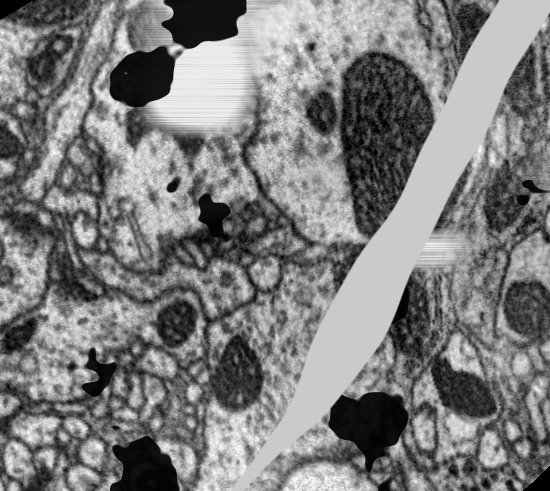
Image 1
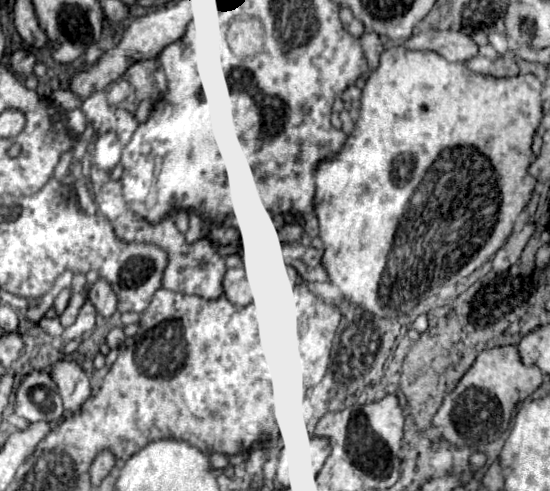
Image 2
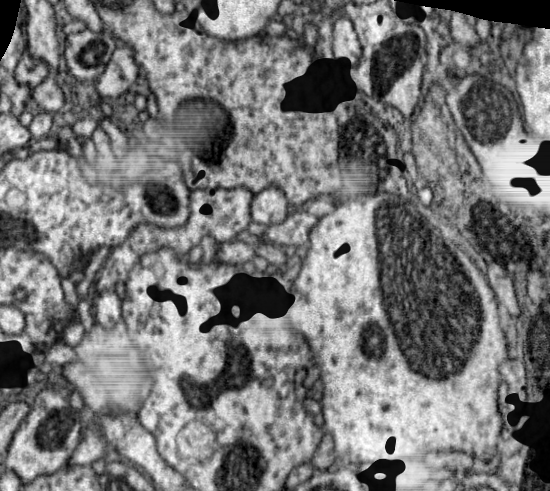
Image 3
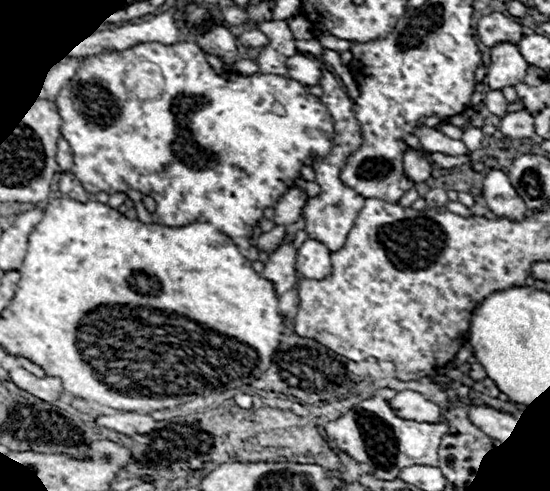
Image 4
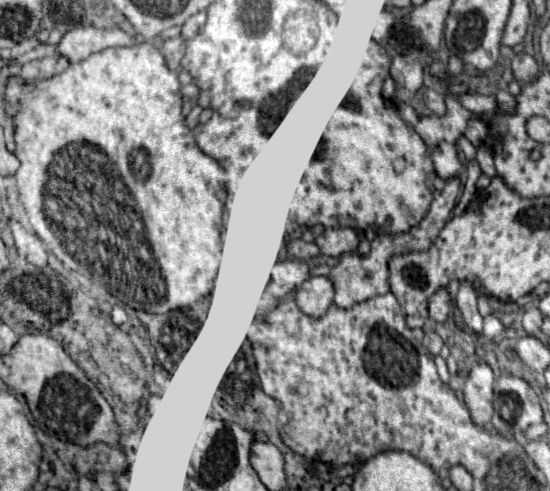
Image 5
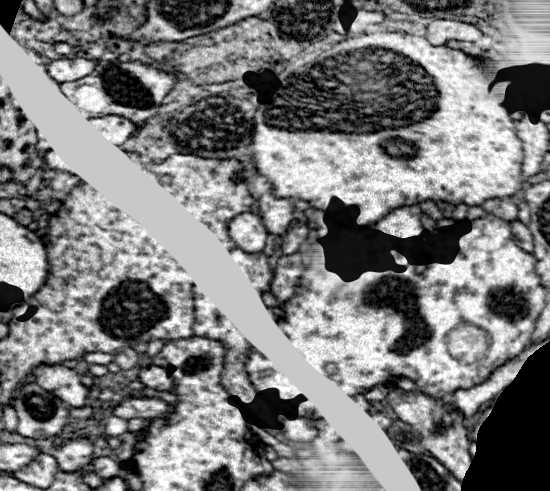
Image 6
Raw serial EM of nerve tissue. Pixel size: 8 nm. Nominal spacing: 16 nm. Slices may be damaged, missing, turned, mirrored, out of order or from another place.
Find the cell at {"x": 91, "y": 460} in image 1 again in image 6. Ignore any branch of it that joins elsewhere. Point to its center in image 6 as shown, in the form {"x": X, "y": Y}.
{"x": 74, "y": 455}

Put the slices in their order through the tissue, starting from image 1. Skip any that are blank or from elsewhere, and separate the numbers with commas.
1, 2, 3, 4, 5, 6

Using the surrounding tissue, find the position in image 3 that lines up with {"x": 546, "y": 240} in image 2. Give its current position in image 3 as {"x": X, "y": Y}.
{"x": 535, "y": 303}

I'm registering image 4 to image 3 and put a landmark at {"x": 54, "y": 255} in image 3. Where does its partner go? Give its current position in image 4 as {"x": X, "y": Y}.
{"x": 377, "y": 49}

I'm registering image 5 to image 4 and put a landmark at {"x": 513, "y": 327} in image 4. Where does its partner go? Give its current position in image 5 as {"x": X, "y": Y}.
{"x": 399, "y": 490}

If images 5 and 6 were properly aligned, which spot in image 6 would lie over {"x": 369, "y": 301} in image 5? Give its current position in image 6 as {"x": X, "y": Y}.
{"x": 191, "y": 310}

